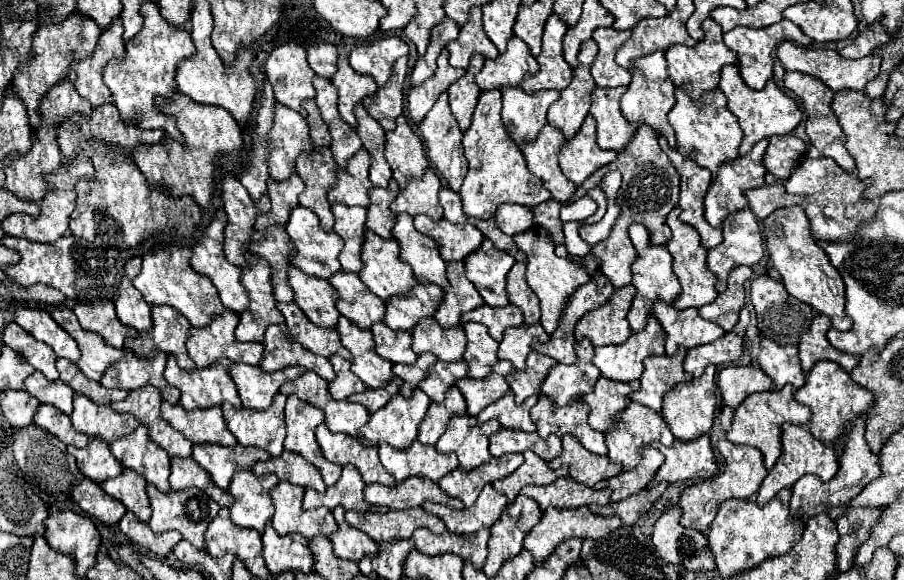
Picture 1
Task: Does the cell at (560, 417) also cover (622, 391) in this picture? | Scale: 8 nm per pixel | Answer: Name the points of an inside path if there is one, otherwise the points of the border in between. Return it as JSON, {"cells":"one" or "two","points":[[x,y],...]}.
{"cells":"two","points":[[582,399],[582,401],[588,406],[589,426],[591,426],[591,428],[594,428],[596,431],[602,432],[606,435]]}

